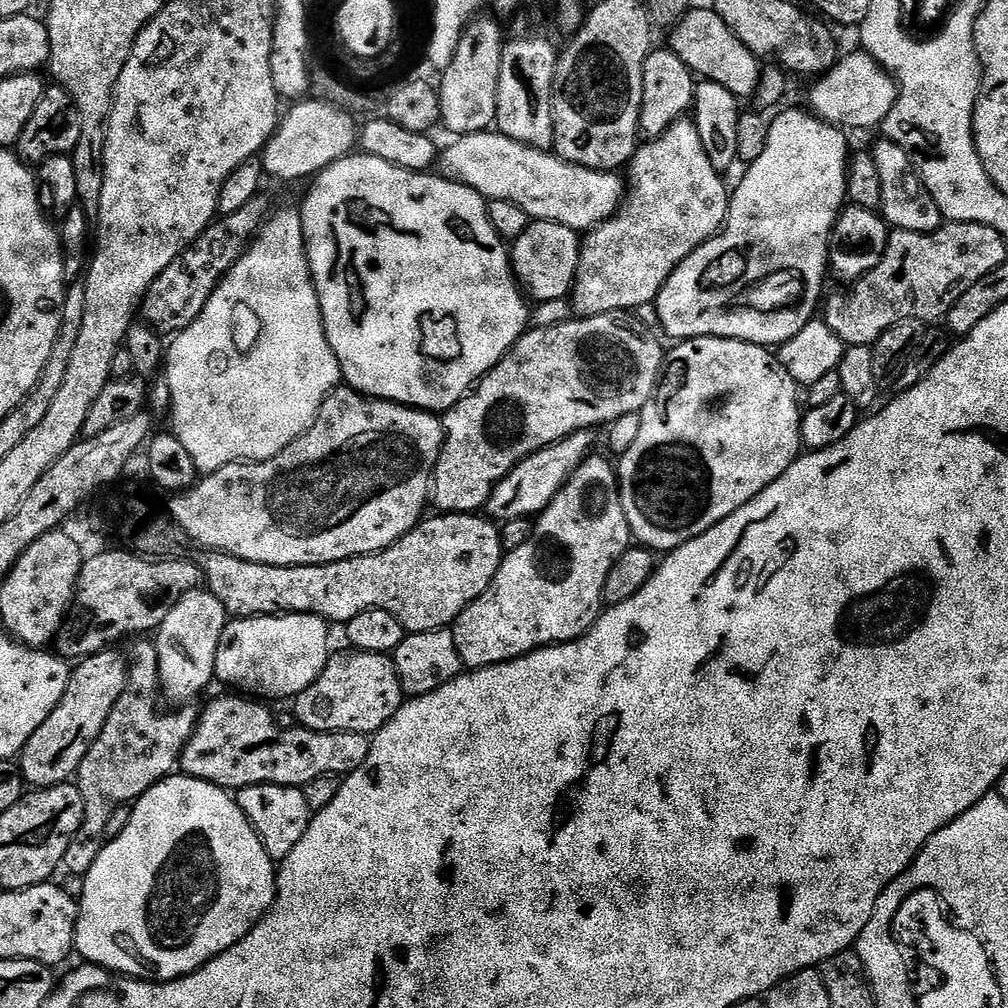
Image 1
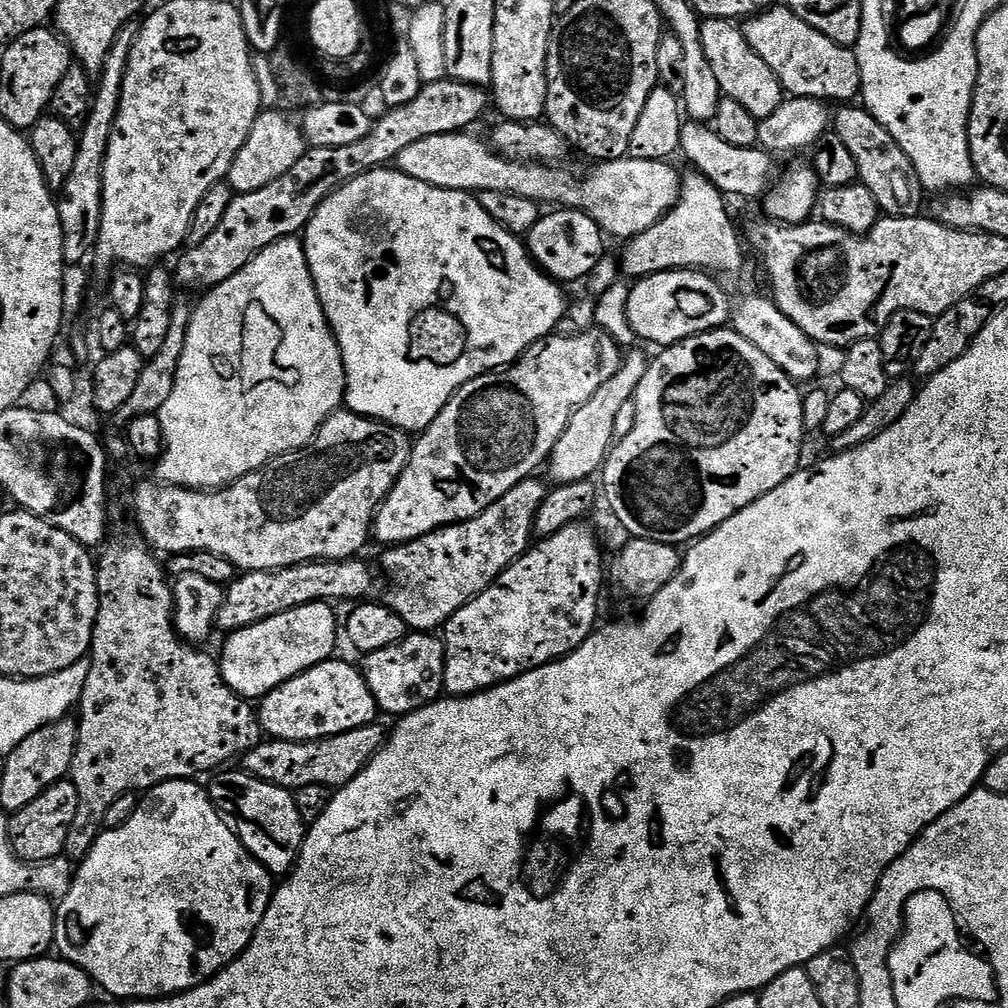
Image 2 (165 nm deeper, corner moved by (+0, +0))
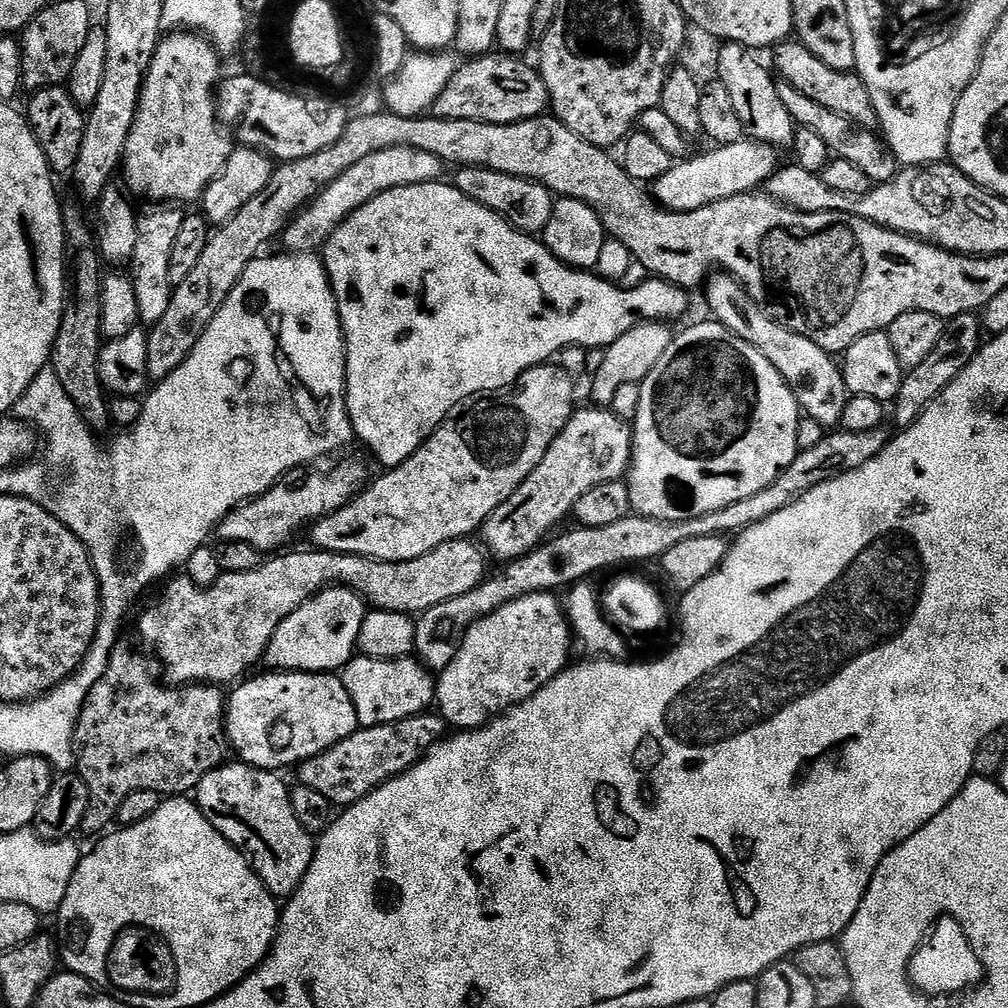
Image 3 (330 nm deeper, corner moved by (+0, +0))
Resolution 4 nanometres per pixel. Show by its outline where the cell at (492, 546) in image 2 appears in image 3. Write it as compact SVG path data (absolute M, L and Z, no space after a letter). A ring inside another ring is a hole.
M587 407L581 412L580 409L573 411L550 450L546 450L542 462L538 462L522 486L484 520L483 547L491 555L493 552L500 562L517 560L531 552L553 531L555 524L569 519L572 507L582 494L603 483L619 480L627 473L632 463L633 425L618 418L607 407Z

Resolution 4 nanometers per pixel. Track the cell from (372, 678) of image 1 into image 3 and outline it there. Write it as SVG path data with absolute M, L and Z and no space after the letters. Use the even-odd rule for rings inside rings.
M268 670L265 673L265 676L237 683L231 689L232 696L230 692L226 700L226 731L231 751L237 752L240 755L237 757L251 768L281 770L291 764L292 767L299 766L304 760L314 758L330 750L330 746L350 738L350 734L360 727L358 714L354 714L354 702L350 702L350 694L346 694L346 686L339 675L291 670Z

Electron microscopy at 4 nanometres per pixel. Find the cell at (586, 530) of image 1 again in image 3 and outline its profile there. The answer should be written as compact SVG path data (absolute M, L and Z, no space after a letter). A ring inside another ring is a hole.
M551 592L514 598L506 602L506 606L498 606L498 610L486 614L464 631L458 654L454 654L450 666L443 668L435 677L434 704L439 715L444 717L445 725L456 730L483 728L494 717L509 712L516 704L526 702L526 698L538 694L538 690L542 690L546 682L550 682L558 673L569 667L568 655L572 652L572 644L574 648L574 633L561 601L559 604L556 598Z

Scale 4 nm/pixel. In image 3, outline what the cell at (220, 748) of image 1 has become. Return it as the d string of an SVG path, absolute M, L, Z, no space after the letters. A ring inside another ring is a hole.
M439 714L411 716L402 722L390 722L386 726L359 727L354 734L350 734L350 738L301 762L298 766L298 780L299 783L310 786L310 790L318 790L318 794L330 798L334 806L356 804L378 786L410 770L445 736L444 717Z

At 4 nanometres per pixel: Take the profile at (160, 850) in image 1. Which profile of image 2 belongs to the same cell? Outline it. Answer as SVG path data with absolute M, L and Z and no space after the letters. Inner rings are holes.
M195 779L167 780L158 786L148 789L146 795L137 803L130 822L117 828L101 831L94 842L90 854L85 860L79 861L75 869L69 892L58 900L56 909L56 938L54 948L63 959L78 966L87 976L92 977L112 996L121 1002L130 1000L162 1000L166 996L174 996L189 992L199 984L220 973L230 962L234 962L244 953L246 946L254 938L256 928L262 922L266 910L272 901L274 877L242 846L242 842L226 826L226 822L218 814L208 796L207 787L199 788Z

